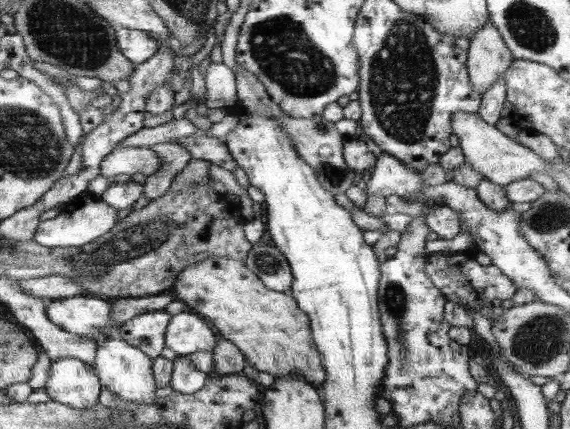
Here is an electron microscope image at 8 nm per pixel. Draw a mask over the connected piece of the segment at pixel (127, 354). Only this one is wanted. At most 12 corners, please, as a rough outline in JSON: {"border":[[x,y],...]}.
{"border":[[99,341],[94,370],[122,400],[153,404],[153,358],[129,341]]}

